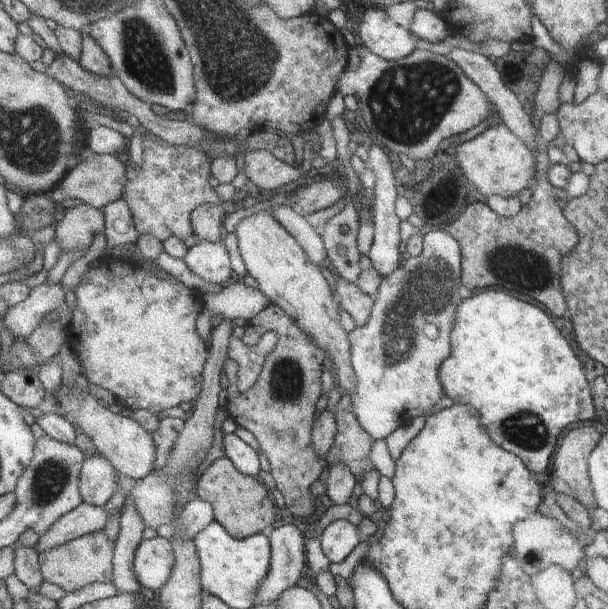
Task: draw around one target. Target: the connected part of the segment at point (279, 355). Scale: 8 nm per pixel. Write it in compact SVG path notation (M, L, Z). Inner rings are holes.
M272 304L265 311L262 311L257 317L250 322L244 324L245 334L243 341L248 346L256 346L263 343L263 340L274 331L278 333L278 345L266 357L260 378L255 387L248 391L240 391L238 388L239 364L228 357L224 361L225 372L229 380L229 388L227 391L226 411L229 417L238 425L251 432L259 443L259 450L266 455L271 465L271 475L277 485L276 489L282 493L288 510L294 517L303 521L306 516L312 515L317 506L317 501L310 492L312 483L316 483L322 475L322 470L327 464L316 449L314 449L314 427L316 420L316 403L322 397L323 377L325 375L324 359L326 359L324 349L320 349L304 331L300 325L282 307Z

